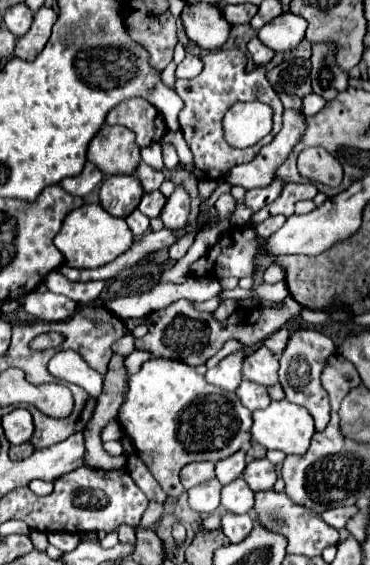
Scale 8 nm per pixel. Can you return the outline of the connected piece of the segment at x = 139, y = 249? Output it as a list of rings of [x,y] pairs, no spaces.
[[[196,222],[188,224],[178,236],[174,236],[174,232],[170,230],[160,230],[160,232],[148,232],[144,234],[140,240],[136,240],[132,244],[132,248],[128,252],[124,252],[122,256],[118,256],[112,264],[106,264],[102,268],[96,269],[78,269],[70,266],[62,266],[60,272],[72,280],[72,282],[90,282],[90,280],[112,280],[116,278],[122,270],[134,266],[134,264],[140,264],[142,260],[148,260],[154,252],[162,250],[162,248],[170,248],[182,234],[190,232],[190,230],[196,230]]]

